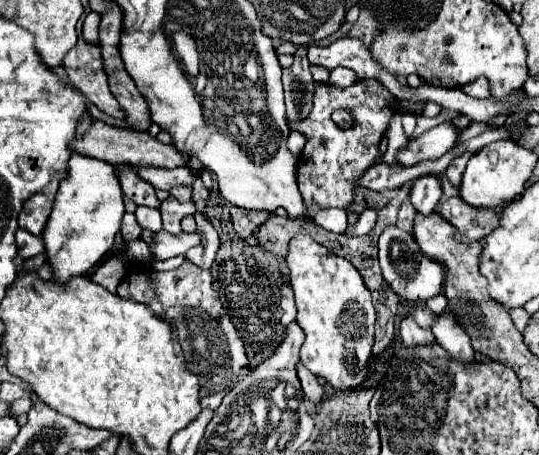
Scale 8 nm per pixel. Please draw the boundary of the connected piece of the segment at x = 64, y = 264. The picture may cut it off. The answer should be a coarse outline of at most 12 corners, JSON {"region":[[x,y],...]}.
{"region":[[74,153],[42,233],[56,281],[86,275],[124,217],[114,167]]}

